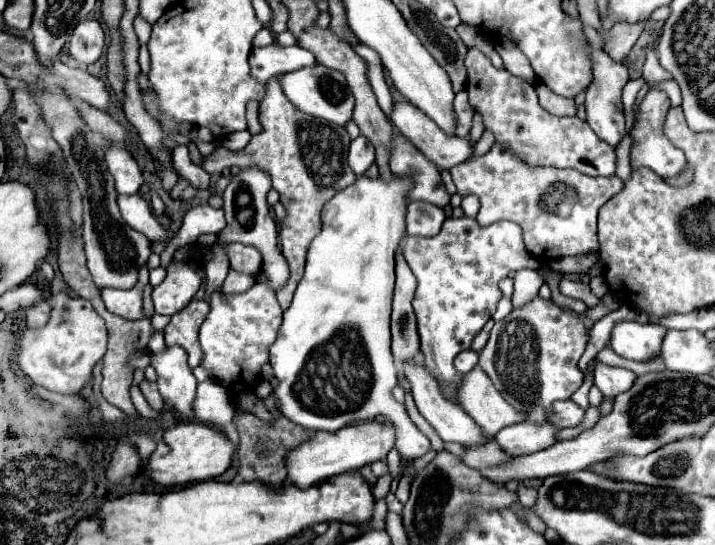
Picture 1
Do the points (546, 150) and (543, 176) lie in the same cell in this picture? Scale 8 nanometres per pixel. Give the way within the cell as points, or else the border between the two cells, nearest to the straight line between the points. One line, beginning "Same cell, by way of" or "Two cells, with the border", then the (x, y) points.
Two cells, with the border (496, 142), (504, 142), (516, 158), (522, 159), (522, 162), (532, 166), (575, 169), (575, 171), (580, 171), (591, 177), (610, 177), (615, 175)

